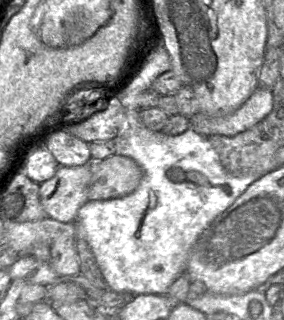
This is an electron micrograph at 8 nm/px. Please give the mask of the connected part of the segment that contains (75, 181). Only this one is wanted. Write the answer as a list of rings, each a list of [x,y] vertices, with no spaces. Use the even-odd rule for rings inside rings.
[[[90,165],[59,166],[55,175],[39,185],[40,202],[47,217],[70,224],[80,207],[88,201]]]

